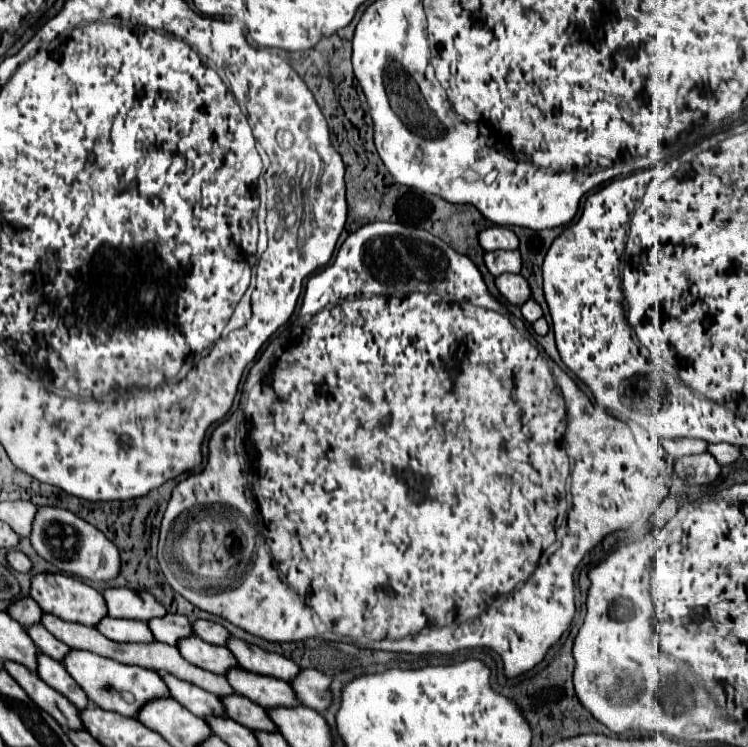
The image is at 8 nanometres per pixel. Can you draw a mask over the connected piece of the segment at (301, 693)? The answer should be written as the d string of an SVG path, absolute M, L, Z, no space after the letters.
M304 669L298 679L290 683L300 699L302 705L312 707L314 711L326 711L332 705L332 677L316 671L316 669Z

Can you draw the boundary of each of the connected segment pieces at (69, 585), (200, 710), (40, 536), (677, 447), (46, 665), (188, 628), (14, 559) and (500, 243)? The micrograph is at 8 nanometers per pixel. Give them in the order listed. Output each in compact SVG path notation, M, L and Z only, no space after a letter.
M50 573L36 575L32 579L30 595L46 613L56 615L56 617L70 621L70 623L96 627L108 615L108 607L106 607L104 597L96 589L92 589L90 585L78 581L76 577L68 577L68 575L60 575L60 573L56 573L56 575L50 575Z
M162 671L162 677L166 679L166 685L170 687L172 699L176 699L180 705L184 705L188 711L192 711L196 717L226 717L226 709L222 699L216 695L210 695L202 691L200 687L194 687L192 683L174 679L174 675L166 675Z
M38 507L30 541L34 551L48 563L56 565L62 573L70 573L90 581L110 581L116 579L120 573L118 547L110 539L106 539L106 535L98 531L94 525L86 523L84 519L76 517L66 509Z
M664 439L662 441L664 449L668 455L672 455L674 459L684 457L684 455L696 455L696 453L704 453L708 451L708 443L702 439Z
M38 655L38 675L44 679L52 689L60 691L64 697L68 697L78 709L86 709L90 705L88 695L82 691L82 687L70 677L66 667L46 655Z
M168 613L162 619L152 619L148 625L150 625L152 633L156 635L156 641L168 643L174 647L178 645L180 639L194 635L192 619L186 615L178 615L178 613Z
M18 549L8 553L8 563L10 563L12 569L16 569L20 573L30 573L32 571L32 561L22 551L18 551Z
M490 227L486 231L482 231L480 235L480 245L484 247L484 251L496 251L496 249L518 249L518 237L514 235L514 231L506 229L506 227Z

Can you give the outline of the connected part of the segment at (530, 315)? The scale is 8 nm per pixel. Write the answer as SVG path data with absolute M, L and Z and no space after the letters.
M528 299L524 305L522 305L522 315L528 323L534 323L542 317L542 307L534 301L534 299Z

